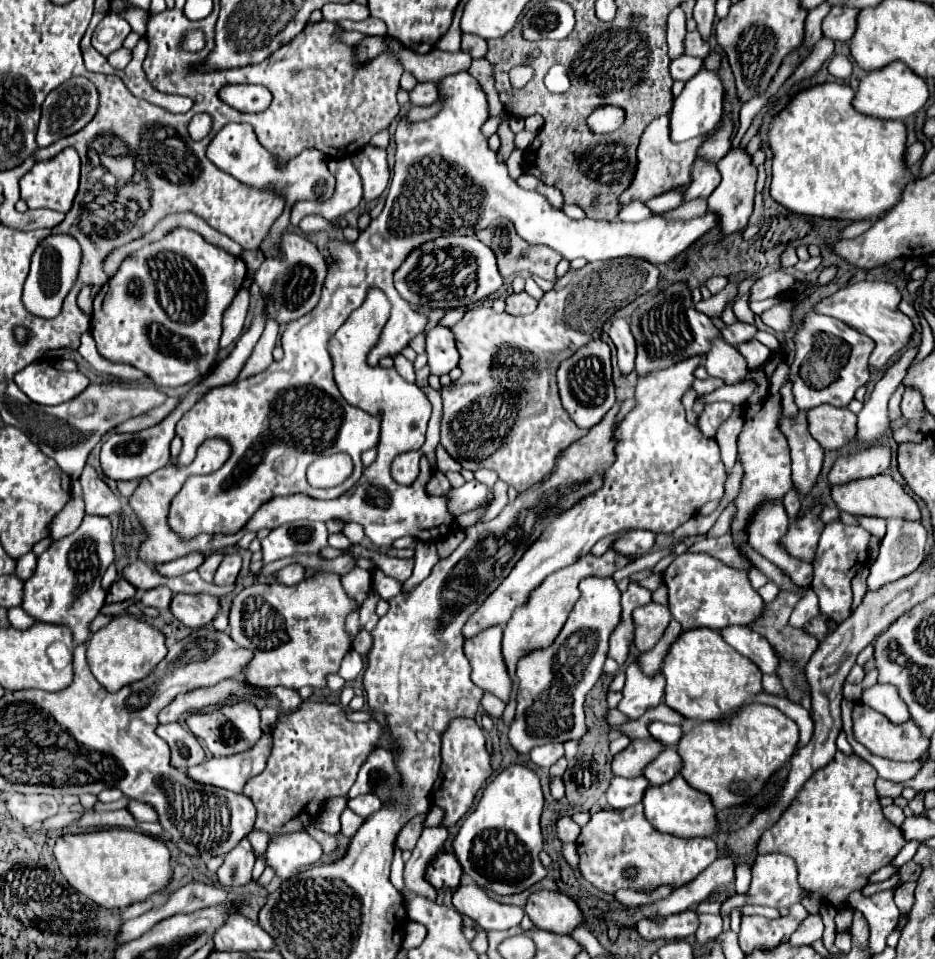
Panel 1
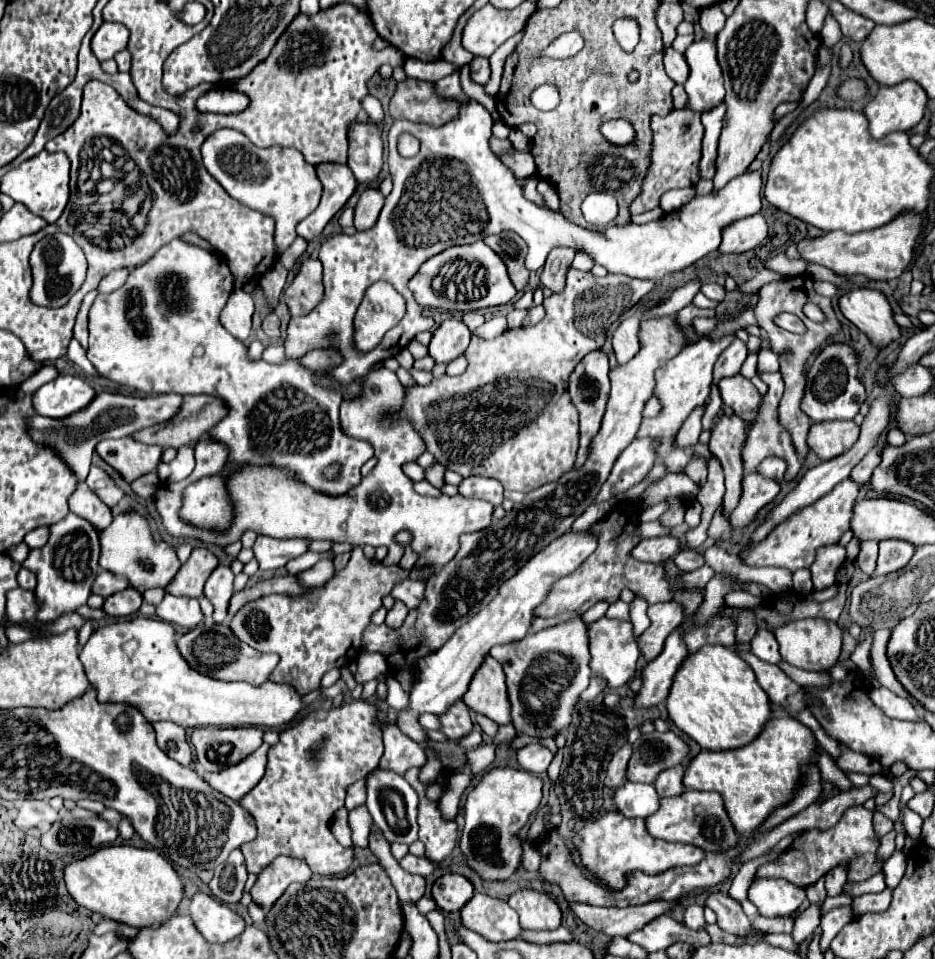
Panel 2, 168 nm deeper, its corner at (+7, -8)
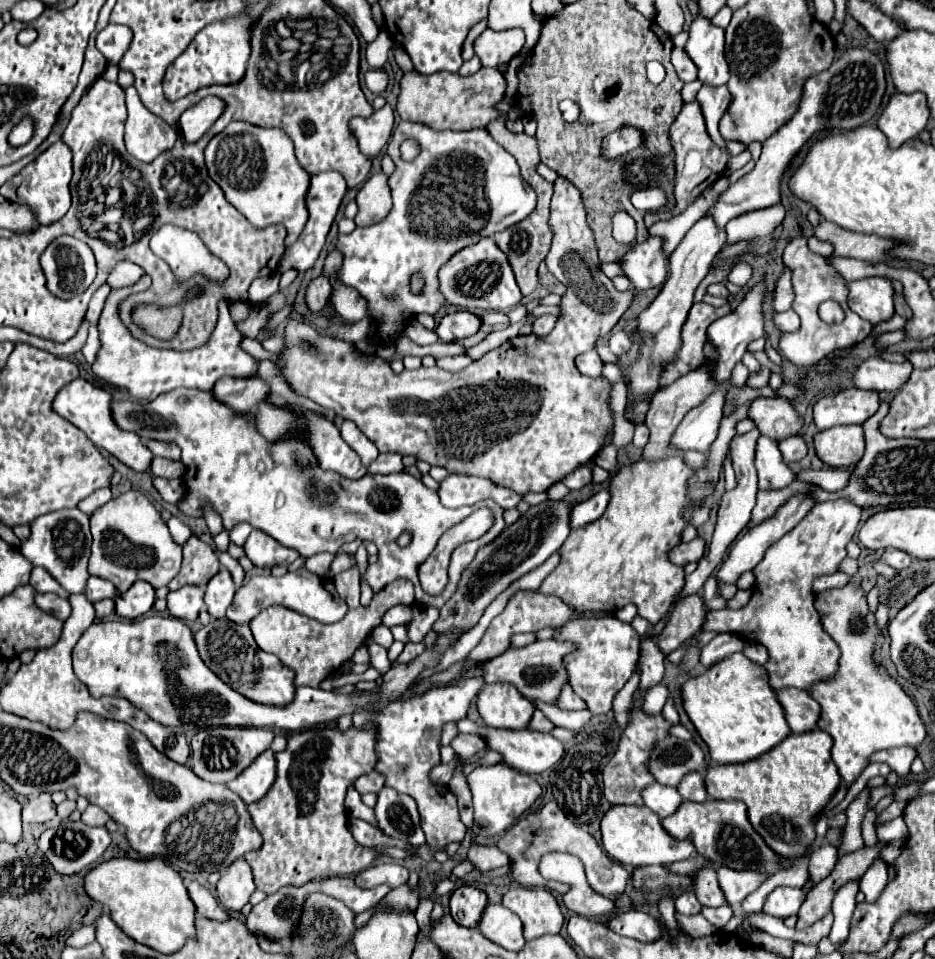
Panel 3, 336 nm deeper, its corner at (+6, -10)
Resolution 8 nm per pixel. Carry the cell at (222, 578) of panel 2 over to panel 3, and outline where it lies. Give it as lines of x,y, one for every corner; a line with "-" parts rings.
220,569
206,585
206,593
204,593
204,603
206,609
212,617
220,619
226,615
226,609
230,607
232,599
234,599
236,587
232,581
232,575
226,569

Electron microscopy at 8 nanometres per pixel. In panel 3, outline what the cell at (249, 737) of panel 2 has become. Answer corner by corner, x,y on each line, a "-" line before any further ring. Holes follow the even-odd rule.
222,727
220,729
222,735
194,735
190,741
192,747
192,771
212,783
228,783
232,779
236,779
248,765
254,763
254,759
258,755
262,755
266,749
270,749
272,741
274,741
274,731
270,729
244,729
244,727
-
232,737
238,737
238,745
236,741
228,741
-
212,753
212,755
210,755

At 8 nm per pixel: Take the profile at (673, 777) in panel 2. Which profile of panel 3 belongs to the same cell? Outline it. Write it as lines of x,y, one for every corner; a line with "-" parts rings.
690,773
686,775
680,785
678,785
678,791
684,799
688,801
696,801
696,803
702,803
708,799
708,793
706,793
706,787
704,787
704,773

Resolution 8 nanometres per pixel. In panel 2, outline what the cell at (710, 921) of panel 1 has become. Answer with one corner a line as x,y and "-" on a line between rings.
689,905
685,909
685,921
683,921
689,929
693,931
701,931
705,929
705,919
703,919
703,907
701,905

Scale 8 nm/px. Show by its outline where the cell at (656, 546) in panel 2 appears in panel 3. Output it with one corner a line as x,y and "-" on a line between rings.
702,537
690,541
690,543
680,543
678,547
674,547
670,551
670,561
676,565
686,565
690,561
698,561
700,557
704,557
704,549
706,549
706,541

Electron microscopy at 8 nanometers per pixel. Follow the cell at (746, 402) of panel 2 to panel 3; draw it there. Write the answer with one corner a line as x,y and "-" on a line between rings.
756,399
750,407
750,419
756,421
756,427
762,435
768,435
774,441
798,435
804,417
792,407
788,399

